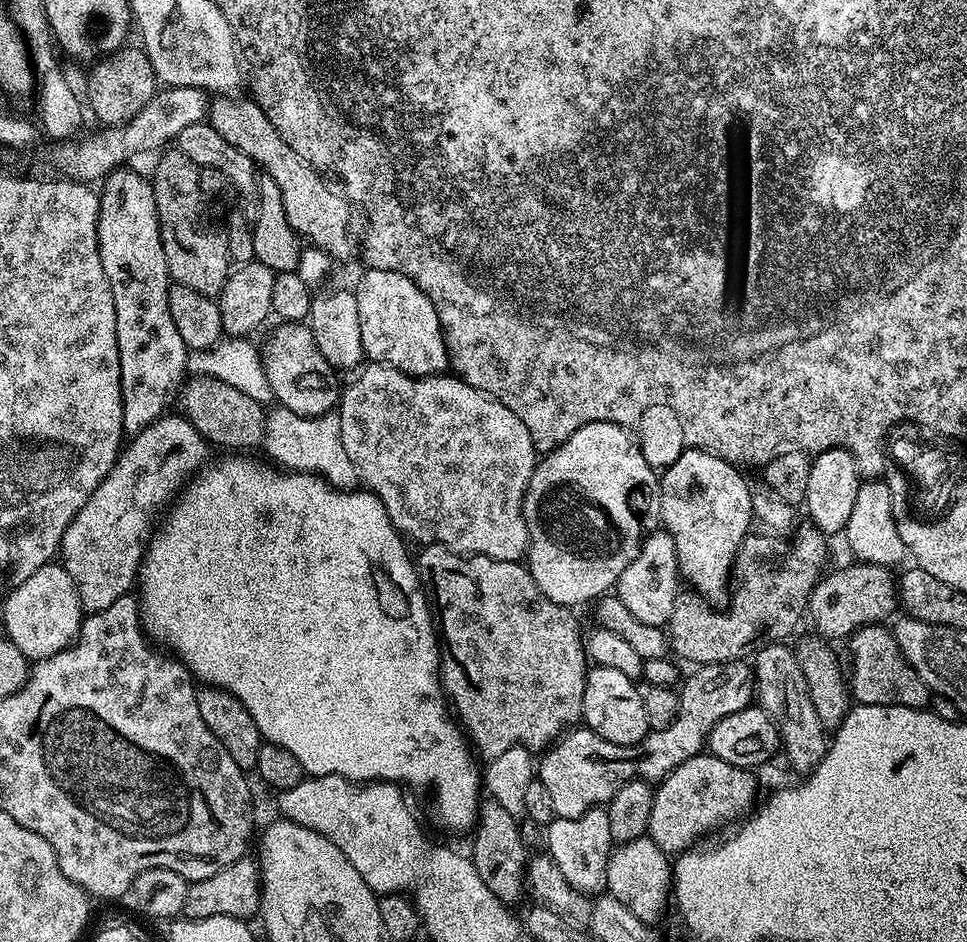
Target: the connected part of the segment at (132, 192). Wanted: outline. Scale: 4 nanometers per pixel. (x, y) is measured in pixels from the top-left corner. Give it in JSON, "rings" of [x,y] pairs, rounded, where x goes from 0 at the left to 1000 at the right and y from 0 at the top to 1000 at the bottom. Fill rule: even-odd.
{"rings":[[[125,176],[108,188],[101,200],[101,274],[105,274],[105,291],[114,299],[114,312],[118,312],[118,333],[122,355],[122,384],[124,385],[124,413],[126,414],[126,448],[129,460],[140,461],[154,454],[159,447],[179,432],[184,417],[191,407],[190,394],[194,391],[196,370],[188,363],[180,338],[176,338],[174,307],[176,294],[172,282],[172,270],[168,270],[168,253],[163,240],[163,223],[159,219],[159,202],[150,188]]]}

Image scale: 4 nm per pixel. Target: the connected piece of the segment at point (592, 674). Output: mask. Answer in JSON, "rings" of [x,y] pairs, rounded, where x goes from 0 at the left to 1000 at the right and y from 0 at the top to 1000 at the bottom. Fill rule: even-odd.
{"rings":[[[619,707],[609,708],[604,734],[603,768],[614,779],[635,788],[639,792],[661,790],[672,774],[668,766],[668,754],[664,751],[666,740],[659,723],[647,720],[640,711],[631,711]]]}

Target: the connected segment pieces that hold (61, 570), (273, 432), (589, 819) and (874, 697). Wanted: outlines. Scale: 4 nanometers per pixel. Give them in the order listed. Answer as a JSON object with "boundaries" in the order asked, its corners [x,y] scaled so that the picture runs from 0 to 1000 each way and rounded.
{"boundaries":[[[[55,597],[35,605],[31,614],[20,617],[8,633],[8,646],[4,650],[3,674],[30,702],[52,699],[56,693],[69,688],[83,671],[83,659],[89,651],[83,641],[83,632],[74,611],[65,598]]],[[[282,432],[273,443],[272,479],[277,479],[276,487],[282,494],[300,501],[322,501],[332,505],[344,518],[364,520],[369,517],[370,506],[366,490],[354,475],[352,444],[346,436],[332,442],[313,442],[304,439],[299,433]]],[[[628,857],[608,858],[606,864],[593,870],[571,868],[567,875],[566,908],[571,910],[571,916],[577,919],[577,924],[581,924],[581,930],[589,942],[609,953],[624,948],[629,942],[627,924],[634,899]]],[[[913,661],[898,662],[876,676],[877,705],[875,703],[876,726],[880,742],[885,747],[907,747],[908,749],[937,749],[938,752],[961,751],[966,738],[964,731],[949,720],[949,715],[937,703],[931,692],[926,674],[914,668]]]]}

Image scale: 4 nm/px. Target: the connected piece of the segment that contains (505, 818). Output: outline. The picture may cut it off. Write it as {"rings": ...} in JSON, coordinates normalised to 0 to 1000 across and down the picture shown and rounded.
{"rings":[[[505,847],[496,855],[494,869],[487,884],[488,917],[494,924],[498,936],[503,936],[510,949],[526,962],[533,961],[533,955],[544,947],[543,926],[548,909],[542,906],[542,892],[538,889],[537,877],[536,870],[528,867],[522,857]]]}

